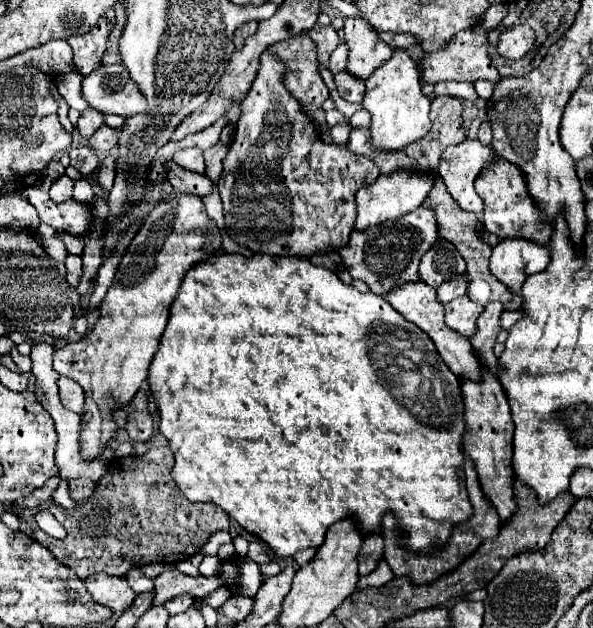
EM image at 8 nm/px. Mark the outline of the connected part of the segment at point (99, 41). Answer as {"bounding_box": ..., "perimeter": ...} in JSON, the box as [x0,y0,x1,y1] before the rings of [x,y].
{"bounding_box":[67,16,113,74],"perimeter":[[[105,16],[97,22],[97,26],[93,26],[93,30],[89,34],[83,36],[71,36],[67,42],[73,48],[73,64],[81,74],[91,74],[95,68],[101,66],[101,58],[105,52],[105,44],[107,44],[107,36],[111,32],[113,22],[109,22]]]}

